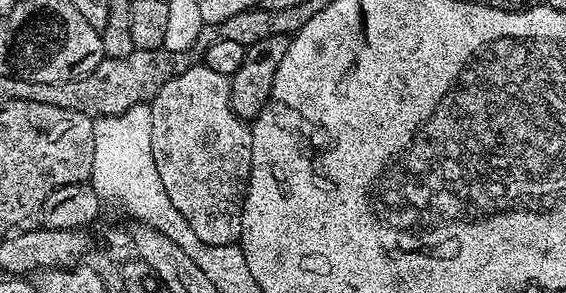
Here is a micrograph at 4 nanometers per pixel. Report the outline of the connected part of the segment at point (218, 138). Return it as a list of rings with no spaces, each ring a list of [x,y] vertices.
[[[197,66],[170,78],[170,82],[166,82],[166,86],[162,86],[150,101],[150,146],[154,150],[154,166],[158,166],[158,178],[162,178],[162,186],[178,214],[190,222],[190,230],[194,230],[202,242],[214,246],[234,244],[240,239],[244,189],[252,159],[252,130],[249,121],[234,114],[230,104],[231,85],[229,77]]]

